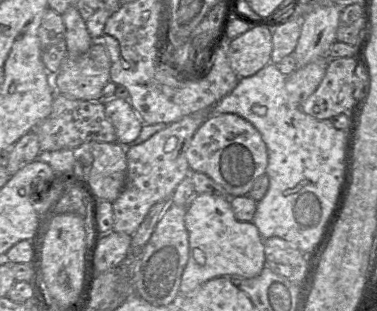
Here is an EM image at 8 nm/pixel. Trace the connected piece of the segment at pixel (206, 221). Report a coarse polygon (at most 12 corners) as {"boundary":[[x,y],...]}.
{"boundary":[[229,200],[186,207],[179,295],[222,276],[253,278],[264,239]]}

